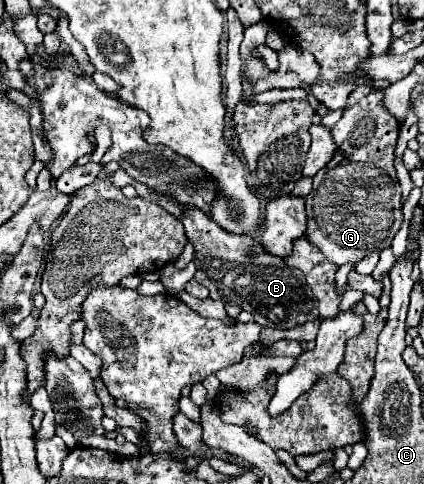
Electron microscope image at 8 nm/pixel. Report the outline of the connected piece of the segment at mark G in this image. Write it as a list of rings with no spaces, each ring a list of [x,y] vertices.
[[[375,91],[359,99],[355,105],[343,109],[343,117],[333,127],[333,139],[339,145],[335,157],[327,167],[317,171],[313,179],[313,189],[305,197],[307,209],[307,237],[313,245],[317,245],[329,261],[335,265],[357,263],[371,251],[383,251],[391,245],[395,233],[403,223],[401,213],[401,185],[397,181],[393,151],[399,137],[399,123],[389,113],[383,103],[383,91]]]

